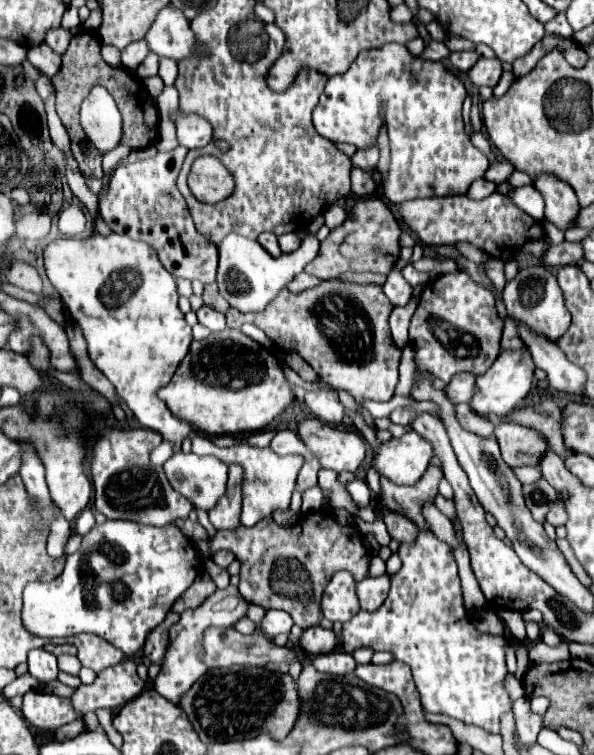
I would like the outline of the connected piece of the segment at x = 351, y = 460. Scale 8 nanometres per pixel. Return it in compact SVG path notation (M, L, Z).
M306 418L298 422L298 436L306 448L318 456L322 468L334 472L354 472L364 460L366 442L358 434L328 426L318 418Z

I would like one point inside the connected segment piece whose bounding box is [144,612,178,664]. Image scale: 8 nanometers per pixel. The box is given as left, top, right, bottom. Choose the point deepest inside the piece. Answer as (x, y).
(155, 648)

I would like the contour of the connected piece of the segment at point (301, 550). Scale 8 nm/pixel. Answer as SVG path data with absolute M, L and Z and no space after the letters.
M318 510L312 514L302 516L298 522L294 522L290 528L282 528L276 524L272 518L260 520L256 526L246 528L238 526L234 530L218 530L210 538L210 554L218 550L230 550L234 556L240 560L242 570L240 570L240 594L262 608L280 608L288 612L300 628L310 628L318 626L322 620L322 610L320 610L320 600L322 592L328 584L328 580L334 576L338 570L348 570L356 580L362 580L368 576L368 548L364 546L358 530L354 526L340 526L332 512L328 510Z

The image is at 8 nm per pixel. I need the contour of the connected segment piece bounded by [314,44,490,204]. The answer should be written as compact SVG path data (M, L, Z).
M384 44L382 48L362 50L356 60L348 66L346 72L328 78L326 90L320 96L320 102L314 110L314 128L318 134L326 136L332 142L348 142L358 148L366 148L376 144L378 130L382 126L382 106L386 106L386 124L392 148L390 172L382 182L382 192L392 204L402 204L406 200L416 198L432 198L432 196L450 196L450 194L466 194L468 186L484 178L490 162L488 158L474 148L470 142L464 120L462 120L462 102L466 98L466 88L442 62L428 62L416 58L408 52L404 44Z

